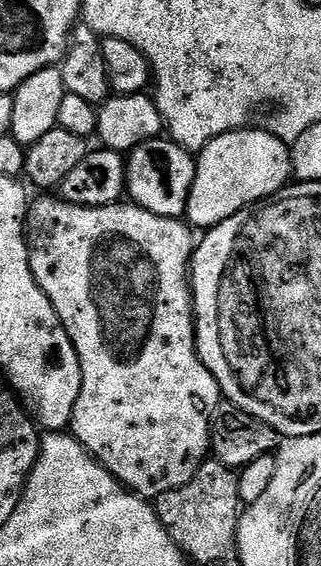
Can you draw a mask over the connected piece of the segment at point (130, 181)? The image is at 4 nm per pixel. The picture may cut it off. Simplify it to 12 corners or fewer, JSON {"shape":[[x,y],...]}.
{"shape":[[170,138],[126,157],[130,203],[187,211],[196,157]]}

